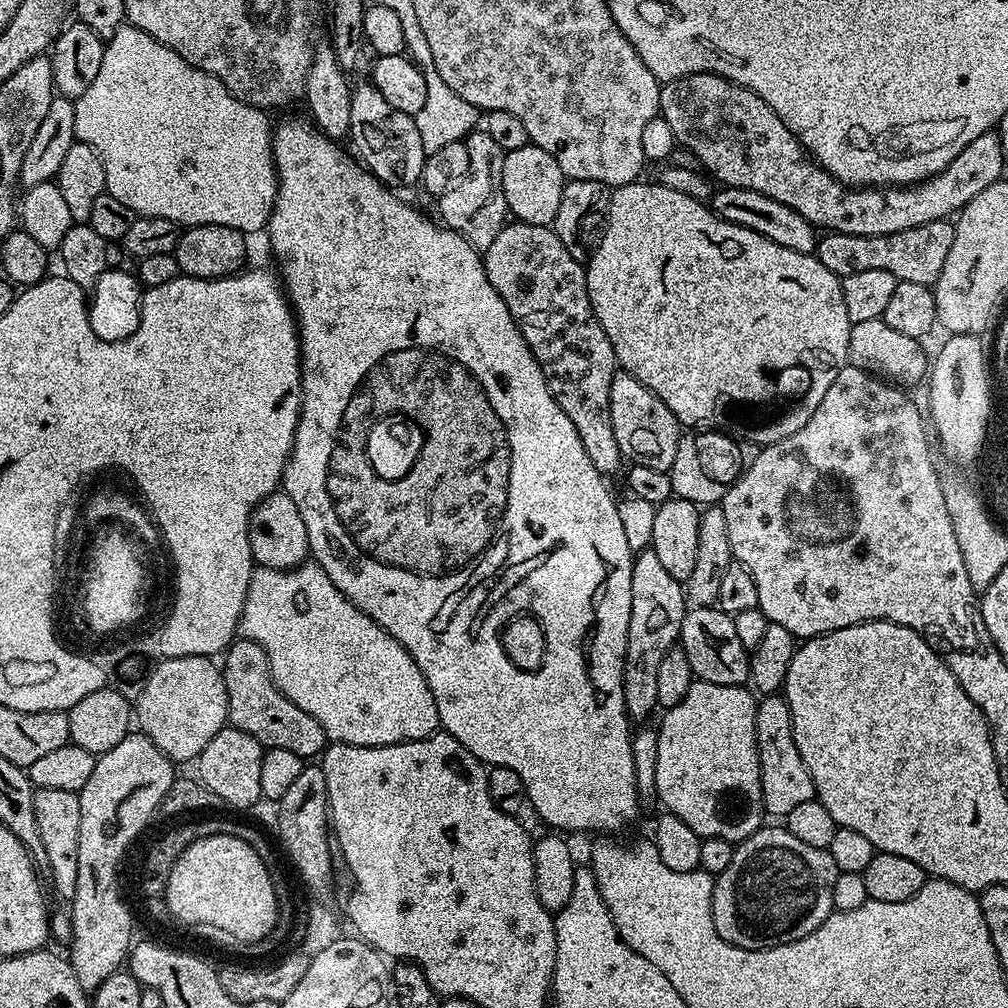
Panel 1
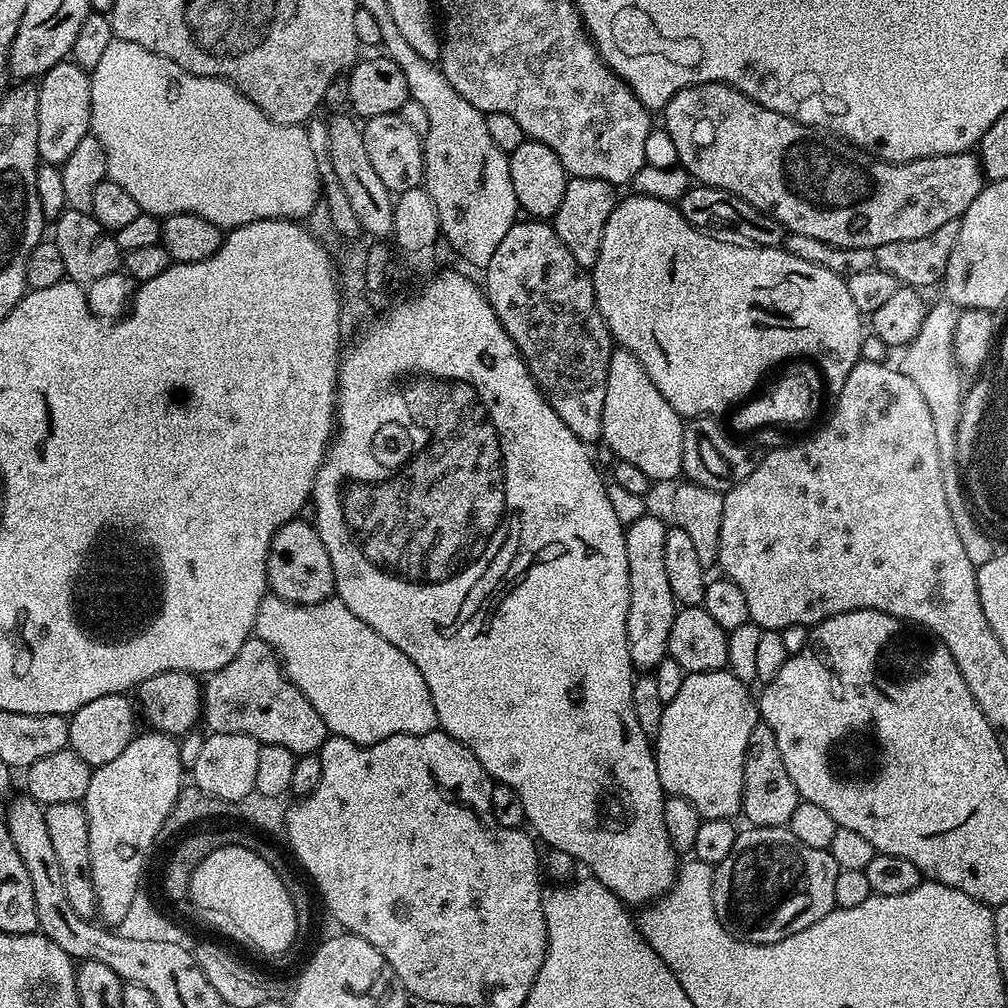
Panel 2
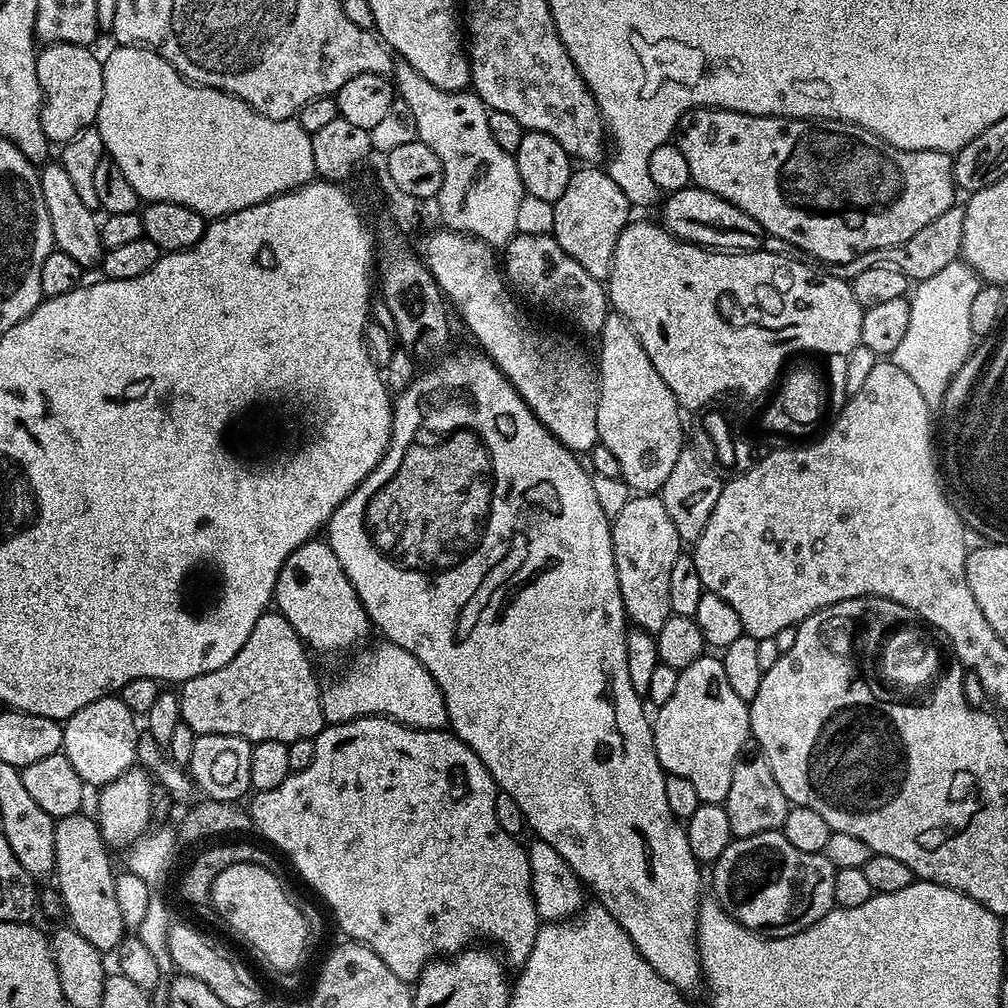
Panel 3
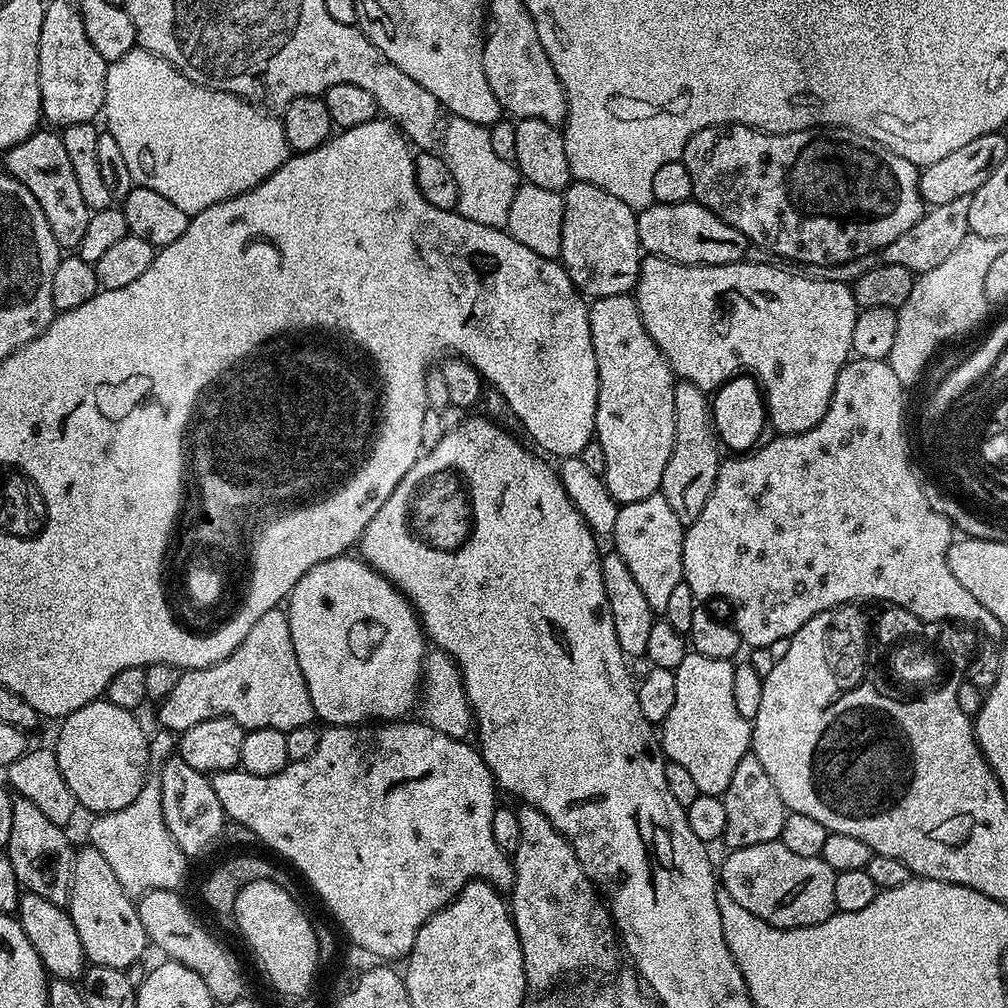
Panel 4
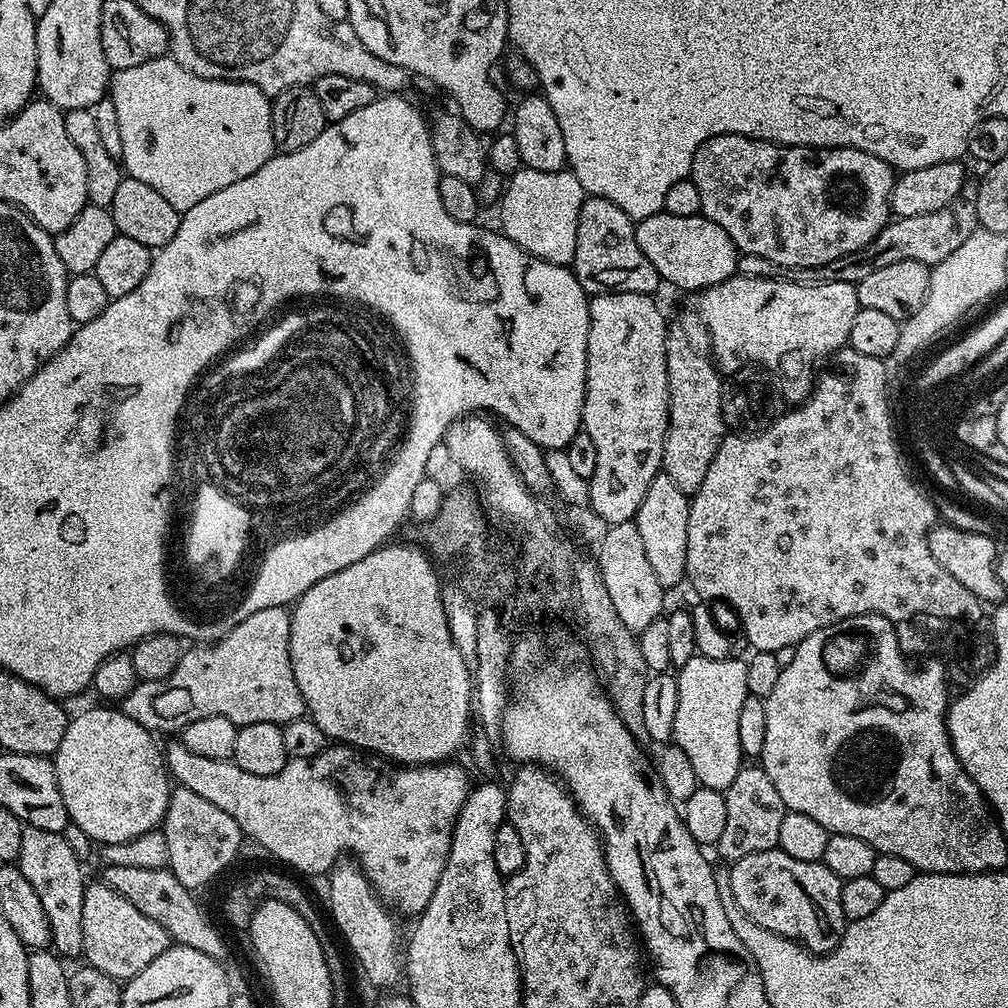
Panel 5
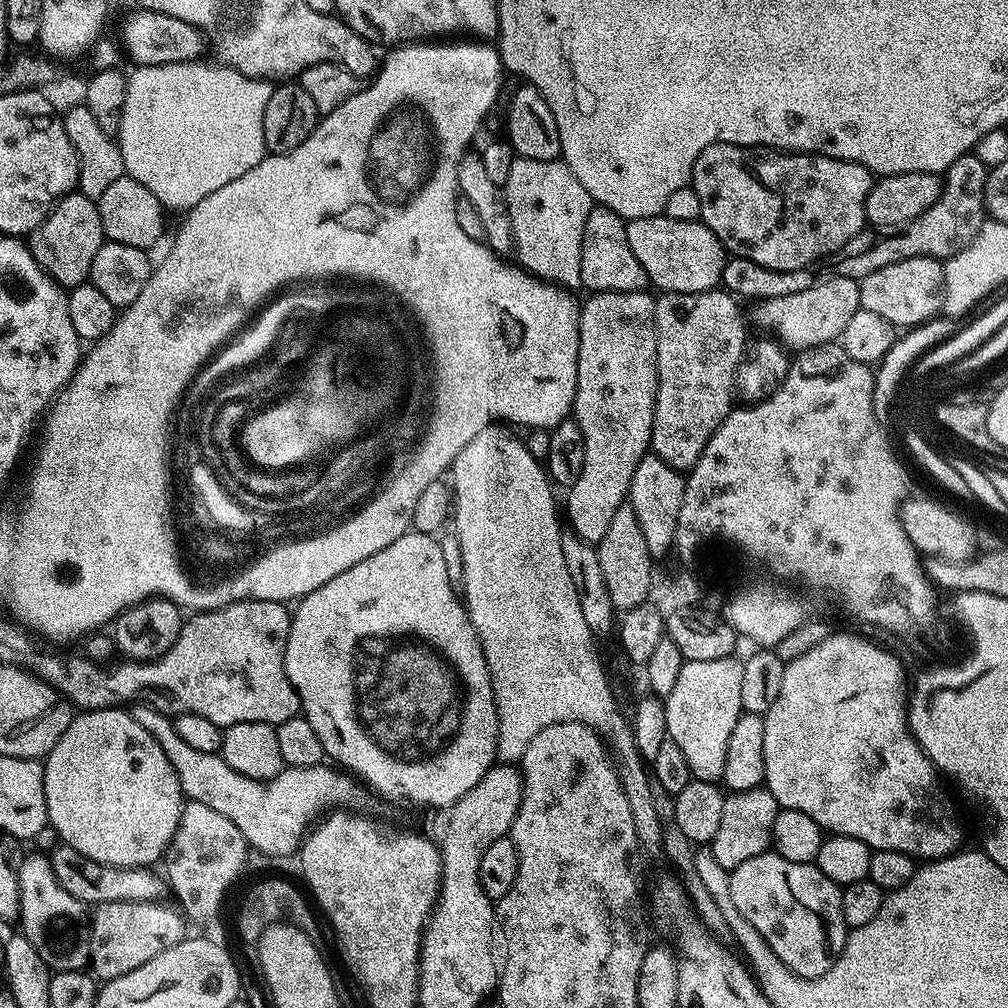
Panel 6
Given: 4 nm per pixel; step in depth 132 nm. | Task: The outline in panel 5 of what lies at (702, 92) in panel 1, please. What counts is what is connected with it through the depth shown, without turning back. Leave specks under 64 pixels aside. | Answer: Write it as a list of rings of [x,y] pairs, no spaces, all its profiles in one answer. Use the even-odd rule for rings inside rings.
[[[718,134],[711,136],[694,154],[692,175],[694,186],[698,186],[698,194],[702,198],[701,213],[710,222],[722,226],[726,234],[734,242],[734,246],[743,254],[758,254],[758,258],[766,258],[783,268],[817,268],[826,266],[846,254],[854,254],[862,250],[887,226],[892,207],[888,195],[892,193],[894,169],[882,158],[874,158],[874,154],[866,154],[866,150],[857,148],[803,148],[802,146],[786,146],[785,144],[771,144],[765,140],[755,140],[749,136],[738,134]]]

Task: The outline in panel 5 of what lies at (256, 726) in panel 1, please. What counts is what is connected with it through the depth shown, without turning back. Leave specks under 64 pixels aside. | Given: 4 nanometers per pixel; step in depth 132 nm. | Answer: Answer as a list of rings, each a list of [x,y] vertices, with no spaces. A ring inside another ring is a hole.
[[[287,607],[283,608],[267,608],[266,610],[258,610],[254,614],[245,616],[243,618],[237,619],[237,624],[234,623],[229,627],[228,633],[225,636],[220,637],[219,640],[215,642],[205,643],[203,646],[192,646],[185,651],[184,657],[178,662],[178,666],[174,670],[174,674],[170,674],[170,678],[165,680],[159,680],[158,682],[146,682],[145,680],[139,681],[134,690],[130,690],[130,694],[125,700],[122,701],[122,711],[124,711],[127,716],[134,718],[134,722],[138,722],[147,732],[153,734],[161,734],[160,732],[173,732],[173,734],[179,733],[186,726],[190,726],[190,722],[198,722],[198,718],[214,718],[215,716],[221,716],[222,718],[230,718],[230,722],[234,722],[237,726],[243,726],[246,724],[253,724],[254,722],[270,722],[271,724],[279,724],[281,726],[289,724],[292,720],[299,720],[305,715],[306,709],[304,706],[304,699],[302,694],[298,690],[298,682],[294,682],[294,670],[292,669],[292,663],[290,662],[290,626],[292,625],[292,617],[290,615],[289,609]]]

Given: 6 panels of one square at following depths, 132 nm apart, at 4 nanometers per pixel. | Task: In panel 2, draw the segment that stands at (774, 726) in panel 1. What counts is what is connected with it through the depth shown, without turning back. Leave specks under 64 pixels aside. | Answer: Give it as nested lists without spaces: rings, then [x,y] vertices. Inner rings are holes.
[[[757,722],[750,734],[750,742],[746,750],[744,763],[744,793],[742,794],[742,816],[754,828],[783,828],[790,822],[790,814],[800,805],[801,798],[794,782],[790,782],[790,774],[786,774],[786,765],[782,762],[782,754],[778,752],[778,742],[774,738],[774,730],[763,722]]]

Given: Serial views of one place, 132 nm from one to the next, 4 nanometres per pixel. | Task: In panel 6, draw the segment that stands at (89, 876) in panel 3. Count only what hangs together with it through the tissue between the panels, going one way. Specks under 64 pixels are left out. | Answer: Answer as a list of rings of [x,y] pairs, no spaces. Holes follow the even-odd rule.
[[[123,900],[99,905],[94,921],[94,943],[90,968],[97,977],[111,978],[130,974],[138,966],[146,966],[158,954],[170,950],[186,939],[184,920],[186,916],[179,907],[171,908],[165,902],[150,900]]]

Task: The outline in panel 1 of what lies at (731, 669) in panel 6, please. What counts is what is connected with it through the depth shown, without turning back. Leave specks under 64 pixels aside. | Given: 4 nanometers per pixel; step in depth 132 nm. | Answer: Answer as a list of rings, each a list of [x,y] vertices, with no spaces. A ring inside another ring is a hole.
[[[693,679],[686,698],[667,709],[658,723],[659,803],[664,803],[667,811],[682,818],[704,840],[739,842],[765,823],[754,730],[757,703],[757,697],[747,687],[718,686]]]

